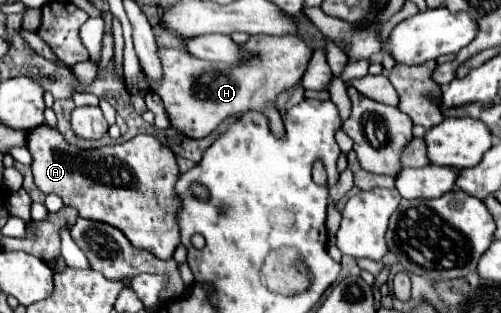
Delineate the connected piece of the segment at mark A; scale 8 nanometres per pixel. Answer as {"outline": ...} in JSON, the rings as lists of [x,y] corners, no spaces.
{"outline":[[[37,126],[29,132],[27,148],[33,156],[35,184],[45,194],[57,194],[65,206],[79,210],[81,218],[107,222],[129,238],[137,248],[145,248],[157,258],[173,258],[179,238],[175,212],[179,198],[173,184],[179,176],[173,152],[159,144],[155,136],[139,134],[123,144],[83,150],[69,144],[57,128]]]}

